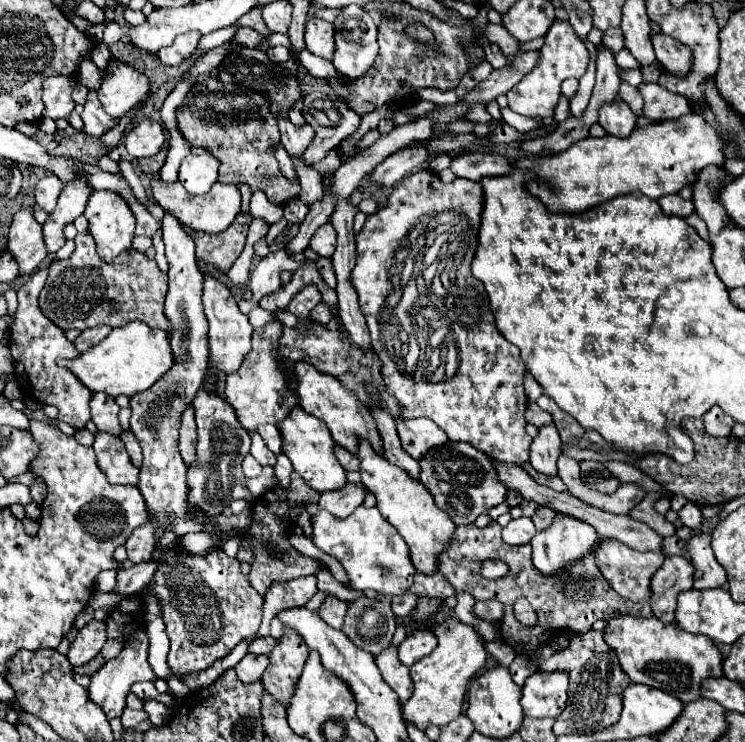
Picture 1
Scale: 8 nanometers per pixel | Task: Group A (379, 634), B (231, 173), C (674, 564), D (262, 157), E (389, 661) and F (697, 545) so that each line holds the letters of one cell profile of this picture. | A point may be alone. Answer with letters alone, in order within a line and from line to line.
A
B D
C
E
F

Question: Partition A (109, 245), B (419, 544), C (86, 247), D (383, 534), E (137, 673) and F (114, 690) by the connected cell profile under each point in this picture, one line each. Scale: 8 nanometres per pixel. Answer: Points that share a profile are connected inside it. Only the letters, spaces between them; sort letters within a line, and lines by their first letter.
A
B
C
D
E F

